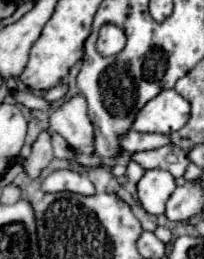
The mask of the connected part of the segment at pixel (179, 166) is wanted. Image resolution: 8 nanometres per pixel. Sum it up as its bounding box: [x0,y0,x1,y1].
[132,144,188,176]

